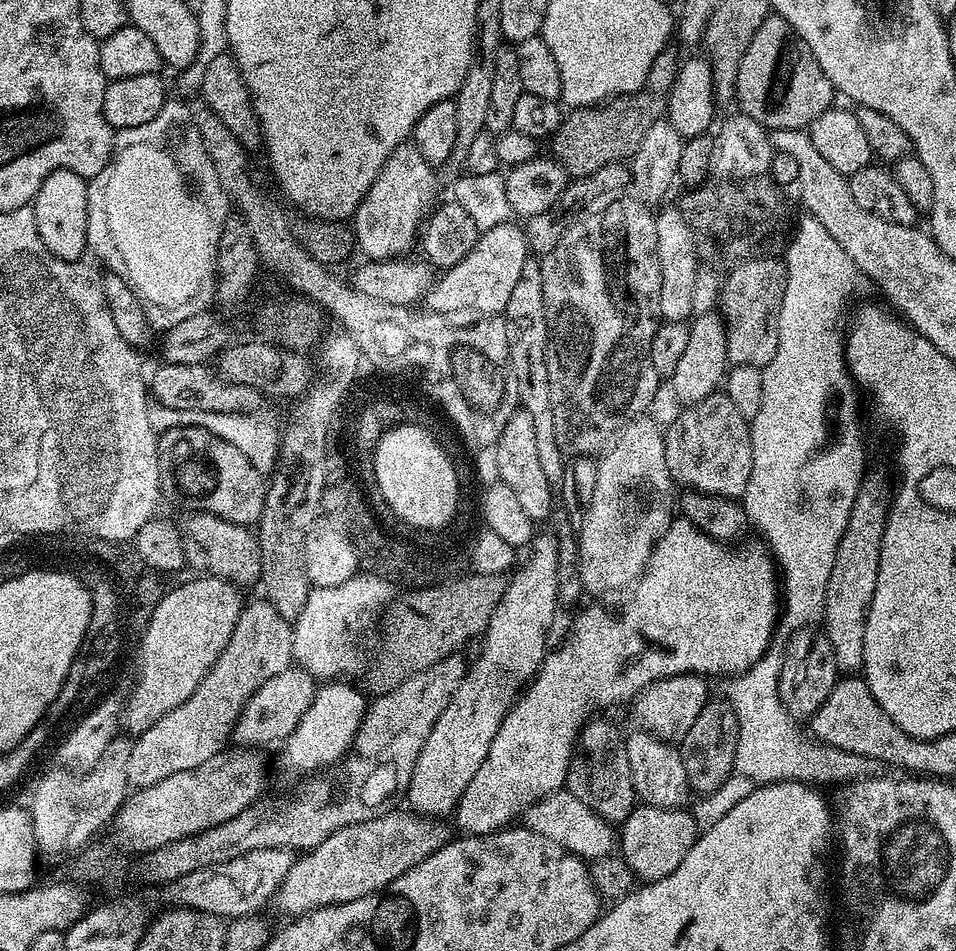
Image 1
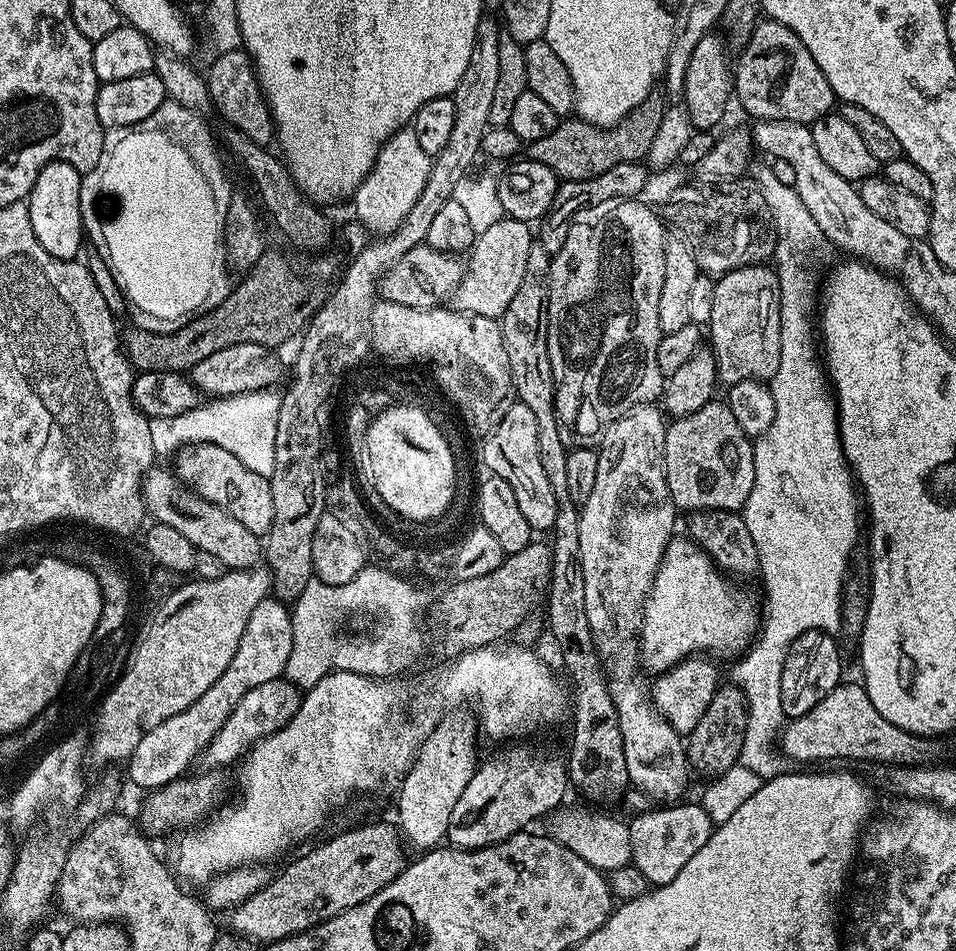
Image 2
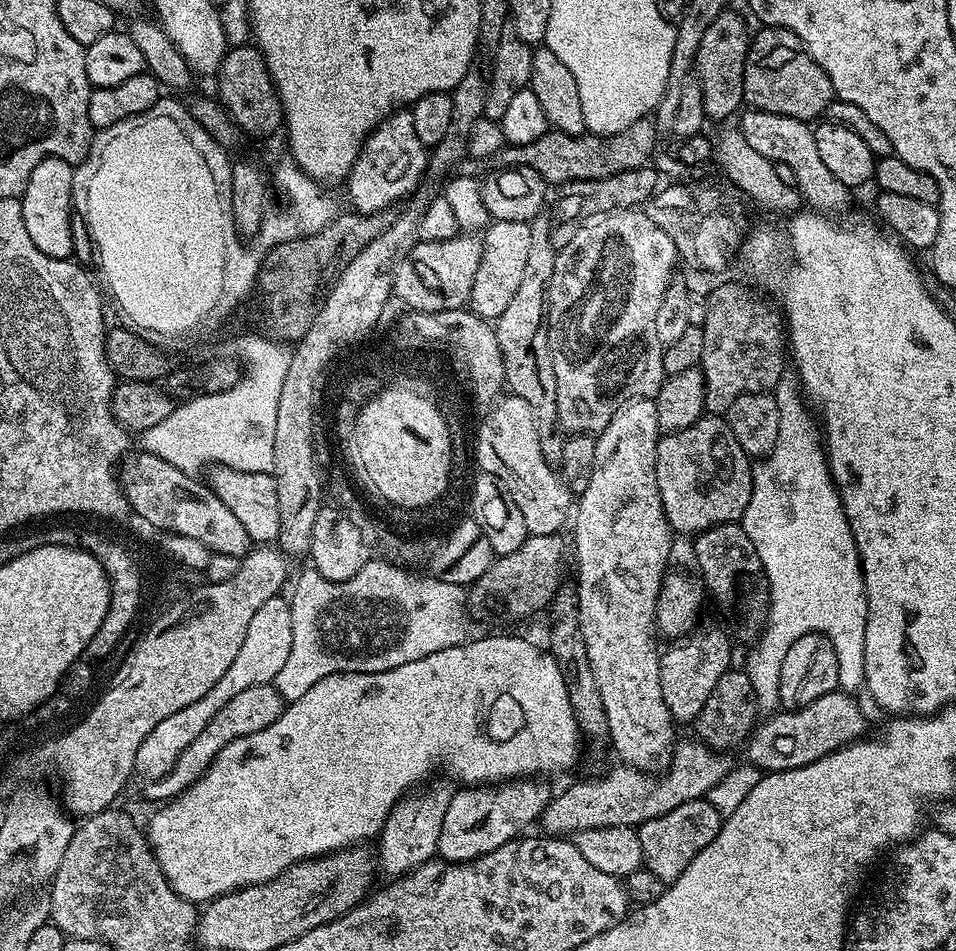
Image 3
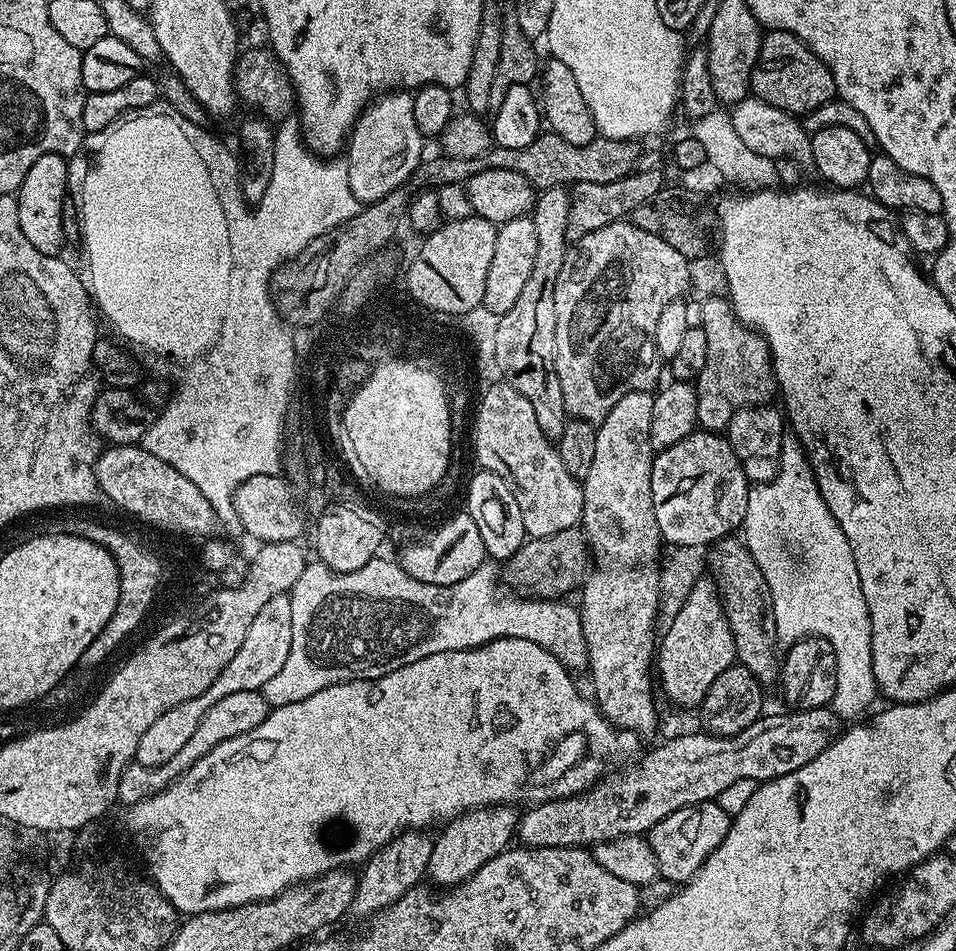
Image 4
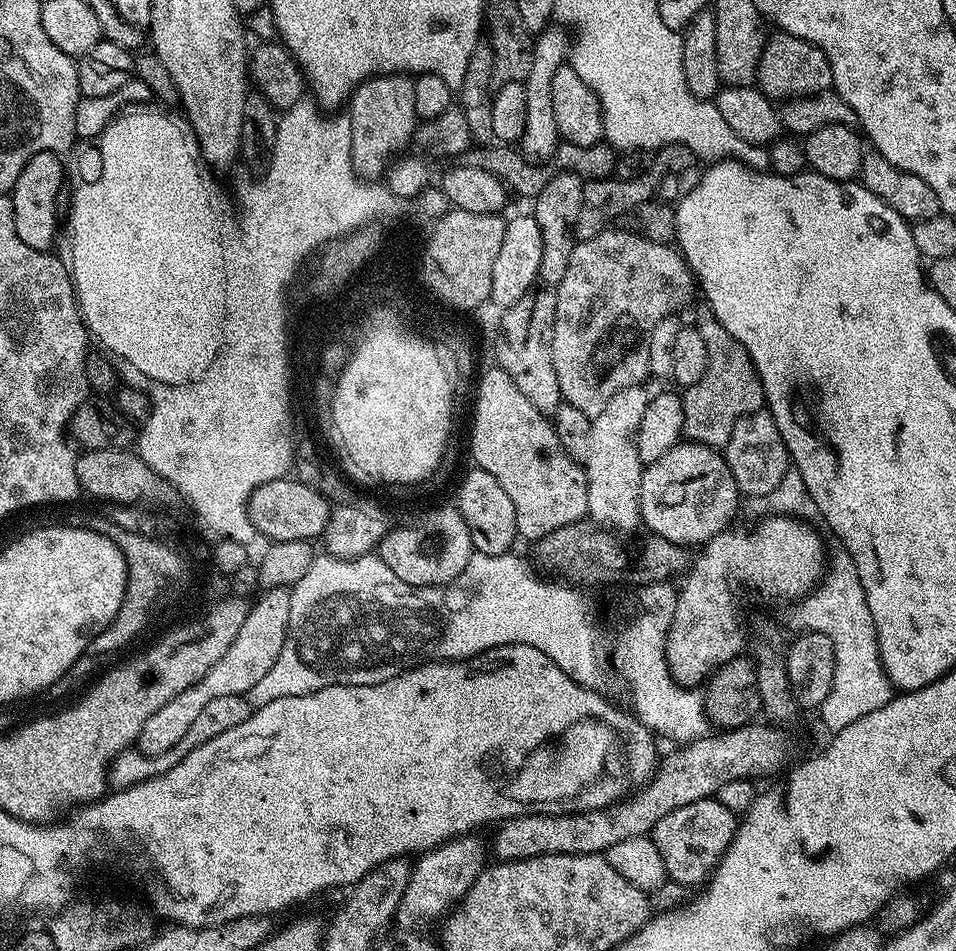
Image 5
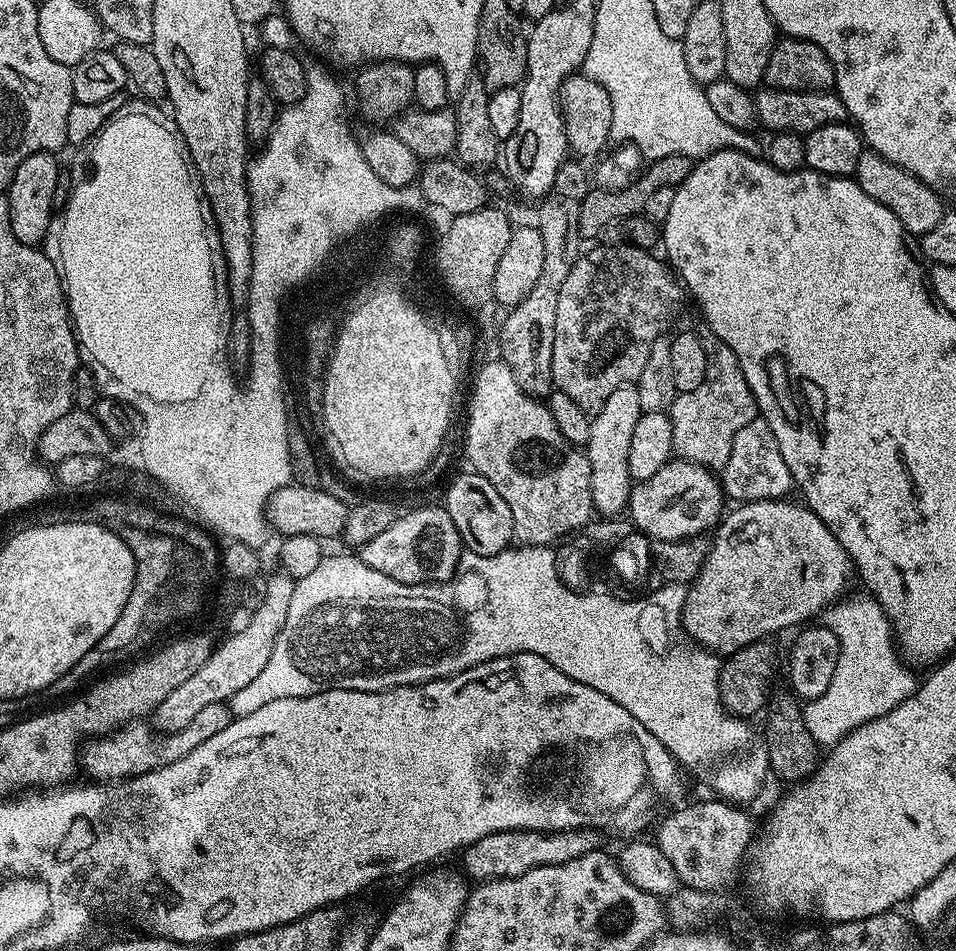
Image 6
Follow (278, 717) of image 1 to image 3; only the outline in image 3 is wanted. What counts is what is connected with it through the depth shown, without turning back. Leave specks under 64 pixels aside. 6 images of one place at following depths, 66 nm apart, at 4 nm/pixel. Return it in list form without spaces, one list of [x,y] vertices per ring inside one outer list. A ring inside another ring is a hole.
[[[272,684],[250,686],[250,690],[234,694],[234,698],[230,698],[230,702],[226,702],[226,706],[222,706],[222,710],[218,710],[218,714],[214,714],[210,722],[206,722],[202,734],[198,734],[198,738],[194,738],[194,742],[186,746],[186,750],[178,756],[178,762],[174,762],[172,769],[162,774],[162,778],[147,781],[143,785],[145,798],[153,800],[153,805],[158,806],[180,796],[187,788],[194,786],[194,782],[211,766],[214,758],[222,754],[227,744],[238,738],[246,738],[246,734],[258,734],[258,730],[266,730],[270,722],[274,722],[283,714],[285,707],[286,701],[280,697],[279,690]]]

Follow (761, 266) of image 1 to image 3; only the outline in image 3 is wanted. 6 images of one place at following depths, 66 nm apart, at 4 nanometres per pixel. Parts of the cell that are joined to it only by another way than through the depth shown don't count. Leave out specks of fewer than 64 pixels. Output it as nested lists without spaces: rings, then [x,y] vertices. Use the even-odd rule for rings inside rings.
[[[720,284],[712,293],[707,293],[706,320],[703,324],[702,358],[698,365],[704,373],[704,407],[709,413],[724,414],[728,407],[742,394],[755,392],[771,393],[781,380],[785,379],[786,334],[782,329],[782,316],[773,305],[752,296],[748,288],[740,284]]]

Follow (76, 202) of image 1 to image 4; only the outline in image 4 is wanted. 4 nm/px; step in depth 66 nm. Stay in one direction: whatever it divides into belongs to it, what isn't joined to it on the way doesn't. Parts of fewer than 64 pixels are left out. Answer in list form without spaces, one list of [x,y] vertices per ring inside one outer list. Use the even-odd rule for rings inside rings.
[[[42,154],[42,158],[38,158],[38,162],[34,162],[30,170],[26,170],[26,178],[22,178],[22,186],[14,193],[18,202],[18,226],[22,234],[26,234],[26,239],[30,241],[30,246],[34,246],[34,250],[47,256],[60,256],[62,252],[60,247],[65,247],[66,244],[62,228],[62,204],[63,200],[70,196],[68,164],[69,161],[58,154]]]

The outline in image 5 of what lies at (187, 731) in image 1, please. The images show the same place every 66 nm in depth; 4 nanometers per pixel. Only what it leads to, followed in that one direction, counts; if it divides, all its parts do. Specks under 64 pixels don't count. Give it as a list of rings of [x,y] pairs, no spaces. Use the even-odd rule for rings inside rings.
[[[287,587],[269,588],[261,591],[255,597],[254,603],[246,614],[246,622],[242,622],[242,630],[238,630],[238,638],[230,642],[230,650],[206,670],[206,674],[190,690],[182,690],[178,698],[170,698],[162,710],[147,720],[142,726],[138,747],[148,756],[162,754],[178,744],[185,736],[186,730],[194,726],[198,713],[210,703],[213,698],[226,698],[227,696],[244,696],[258,681],[267,674],[270,666],[278,662],[278,654],[282,654],[282,646],[288,637],[288,623],[290,622],[291,591]],[[261,595],[261,596],[260,596]],[[260,596],[260,597],[259,597]]]

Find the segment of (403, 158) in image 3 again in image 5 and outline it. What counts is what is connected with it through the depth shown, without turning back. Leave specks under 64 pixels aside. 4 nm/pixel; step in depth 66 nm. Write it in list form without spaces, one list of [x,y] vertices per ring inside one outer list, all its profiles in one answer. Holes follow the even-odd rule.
[[[408,74],[372,76],[352,91],[346,113],[353,131],[353,168],[359,177],[367,181],[383,177],[393,157],[403,153],[408,143],[413,143],[418,117],[414,110],[412,81],[413,77]]]

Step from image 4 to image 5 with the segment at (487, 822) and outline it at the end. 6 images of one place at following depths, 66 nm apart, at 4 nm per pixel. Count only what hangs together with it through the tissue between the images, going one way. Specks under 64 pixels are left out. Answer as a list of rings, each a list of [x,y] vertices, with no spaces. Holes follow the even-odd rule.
[[[476,834],[457,836],[455,840],[448,840],[423,853],[412,864],[410,882],[406,886],[406,894],[402,894],[400,912],[416,912],[419,908],[455,908],[486,867],[486,844],[478,837]]]

